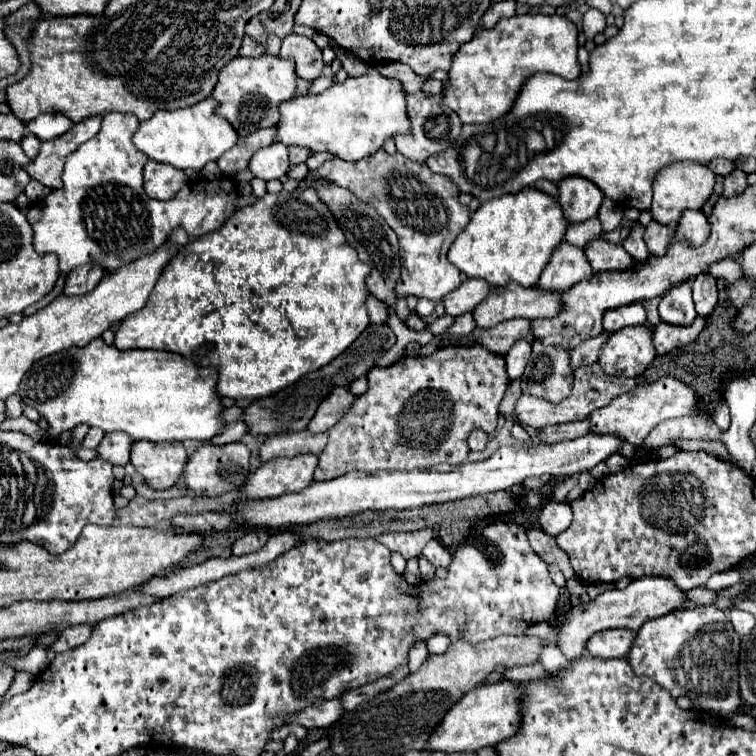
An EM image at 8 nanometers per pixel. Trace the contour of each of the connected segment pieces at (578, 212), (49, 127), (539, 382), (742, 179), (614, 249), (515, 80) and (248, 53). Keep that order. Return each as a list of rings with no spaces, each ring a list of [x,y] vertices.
[[[580,176],[564,178],[562,182],[558,182],[558,188],[560,188],[558,202],[562,204],[568,222],[584,222],[598,214],[604,194],[600,192],[598,186],[594,186],[586,178]]]
[[[40,114],[38,118],[26,124],[26,130],[38,136],[40,140],[52,140],[72,128],[72,120],[64,118],[64,114]]]
[[[536,340],[532,344],[532,358],[520,380],[524,394],[548,400],[552,404],[562,402],[572,392],[574,382],[570,350],[560,346],[544,346]]]
[[[734,170],[732,174],[728,174],[724,178],[724,196],[732,198],[732,196],[740,196],[746,190],[746,174],[742,170]]]
[[[602,238],[594,240],[584,252],[594,272],[626,272],[638,266],[622,246],[614,246]]]
[[[524,14],[500,20],[492,30],[478,32],[456,52],[448,72],[450,90],[444,92],[442,104],[452,108],[464,124],[488,124],[512,110],[520,88],[534,74],[550,72],[576,80],[580,76],[576,54],[578,28],[564,16]]]
[[[244,36],[244,42],[242,42],[242,48],[240,48],[240,56],[246,56],[246,58],[256,58],[256,56],[262,56],[266,52],[266,48],[252,40],[250,36]]]

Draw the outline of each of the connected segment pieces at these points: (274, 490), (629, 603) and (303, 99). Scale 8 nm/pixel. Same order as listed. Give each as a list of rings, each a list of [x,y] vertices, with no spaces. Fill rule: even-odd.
[[[312,454],[284,456],[264,462],[239,488],[240,498],[274,498],[286,492],[300,492],[314,480],[316,464],[318,458]]]
[[[644,576],[644,578],[632,580],[632,584],[628,584],[624,590],[618,590],[618,588],[608,590],[608,592],[602,592],[594,600],[572,606],[570,610],[564,612],[562,618],[556,614],[550,622],[556,626],[558,648],[562,650],[562,654],[568,660],[578,660],[586,652],[588,638],[592,638],[592,634],[596,634],[596,632],[610,630],[610,628],[626,628],[626,630],[638,632],[640,626],[650,618],[664,616],[676,608],[692,608],[692,606],[696,606],[696,602],[690,600],[684,590],[676,588],[672,578]]]
[[[368,70],[366,74],[358,78],[346,78],[342,84],[332,84],[328,90],[324,90],[318,96],[296,96],[288,102],[280,104],[280,122],[278,122],[278,136],[276,140],[286,146],[304,146],[312,152],[332,152],[334,156],[342,160],[362,160],[374,152],[378,152],[388,138],[394,138],[396,134],[408,134],[410,122],[408,122],[408,110],[406,110],[406,92],[400,80],[384,78],[376,70]]]

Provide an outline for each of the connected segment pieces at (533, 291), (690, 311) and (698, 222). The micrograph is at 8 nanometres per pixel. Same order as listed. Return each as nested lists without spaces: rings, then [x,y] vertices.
[[[510,282],[508,286],[492,288],[492,294],[476,306],[474,320],[478,328],[492,328],[512,318],[552,318],[562,308],[562,292],[544,292],[536,286],[524,288]]]
[[[684,282],[680,286],[670,288],[662,296],[658,312],[660,312],[662,322],[666,322],[666,324],[674,324],[674,326],[692,324],[696,318],[696,310],[694,310],[694,302],[692,302],[690,284]]]
[[[686,210],[678,222],[676,240],[686,240],[692,246],[702,246],[708,240],[710,222],[702,210]]]

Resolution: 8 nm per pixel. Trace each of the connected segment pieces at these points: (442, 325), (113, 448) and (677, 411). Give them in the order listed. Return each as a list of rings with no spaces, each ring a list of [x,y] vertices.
[[[446,314],[446,316],[442,316],[442,318],[436,318],[432,324],[428,324],[428,330],[430,330],[432,334],[442,334],[452,322],[454,322],[454,318]]]
[[[112,432],[112,434],[104,434],[100,446],[96,446],[96,452],[106,462],[126,466],[130,460],[130,446],[132,446],[132,438],[128,434]]]
[[[664,376],[658,382],[652,384],[644,384],[644,386],[636,386],[634,390],[622,394],[620,398],[614,398],[614,402],[610,402],[608,406],[594,410],[590,416],[592,422],[592,432],[596,434],[616,434],[620,438],[624,438],[626,442],[640,446],[644,442],[644,438],[648,436],[648,432],[658,426],[664,420],[670,418],[678,418],[678,416],[692,416],[698,412],[698,402],[700,396],[686,386],[684,382],[672,378],[672,376]]]

